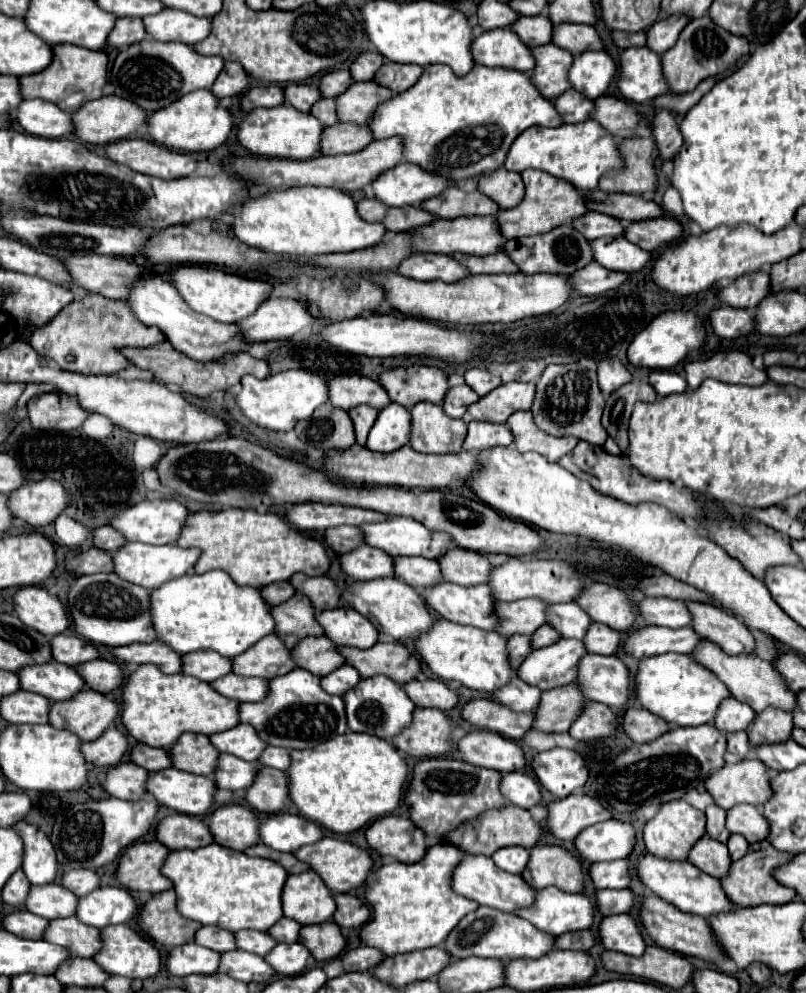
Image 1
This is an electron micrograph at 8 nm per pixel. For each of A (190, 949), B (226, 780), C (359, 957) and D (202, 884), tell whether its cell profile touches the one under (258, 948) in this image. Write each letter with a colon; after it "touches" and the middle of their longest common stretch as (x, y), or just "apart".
A: apart
B: apart
C: apart
D: touches (250, 929)

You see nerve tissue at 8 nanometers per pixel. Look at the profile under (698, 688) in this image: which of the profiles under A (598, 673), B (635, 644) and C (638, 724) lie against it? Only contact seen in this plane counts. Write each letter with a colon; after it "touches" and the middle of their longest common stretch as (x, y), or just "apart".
A: touches (632, 685)
B: touches (665, 652)
C: touches (656, 715)

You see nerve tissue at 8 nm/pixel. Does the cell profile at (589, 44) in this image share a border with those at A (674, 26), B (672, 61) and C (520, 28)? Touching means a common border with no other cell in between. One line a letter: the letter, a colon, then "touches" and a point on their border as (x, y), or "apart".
A: apart
B: apart
C: touches (551, 33)

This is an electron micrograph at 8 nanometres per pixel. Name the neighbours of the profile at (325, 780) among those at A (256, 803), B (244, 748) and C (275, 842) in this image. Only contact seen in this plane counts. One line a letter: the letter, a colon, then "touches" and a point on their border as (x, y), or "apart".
A: touches (287, 787)
B: apart
C: touches (313, 822)

